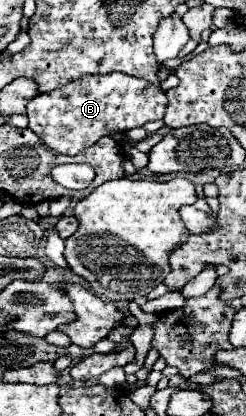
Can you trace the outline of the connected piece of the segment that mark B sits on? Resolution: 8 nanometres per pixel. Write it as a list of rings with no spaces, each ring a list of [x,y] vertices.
[[[127,73],[85,75],[71,83],[37,95],[27,105],[29,129],[37,133],[47,147],[63,155],[77,155],[113,131],[131,131],[149,121],[163,119],[167,95],[157,83],[135,79]]]

